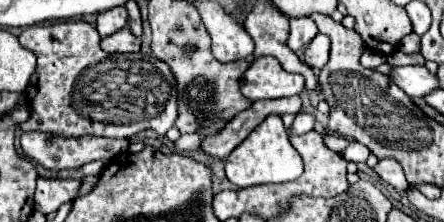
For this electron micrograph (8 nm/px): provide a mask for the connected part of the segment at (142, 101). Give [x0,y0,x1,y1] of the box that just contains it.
[19,22,177,138]

